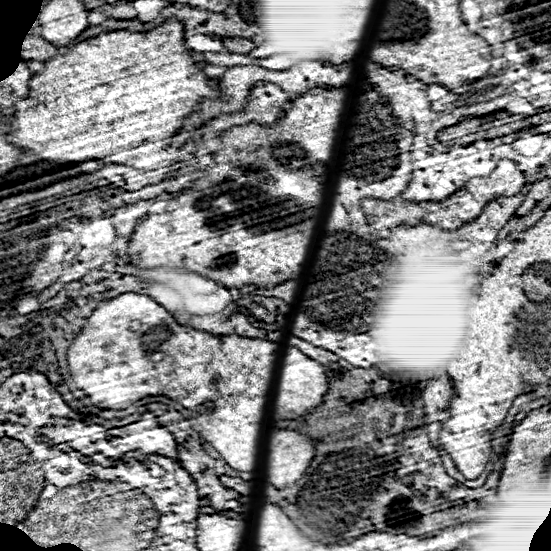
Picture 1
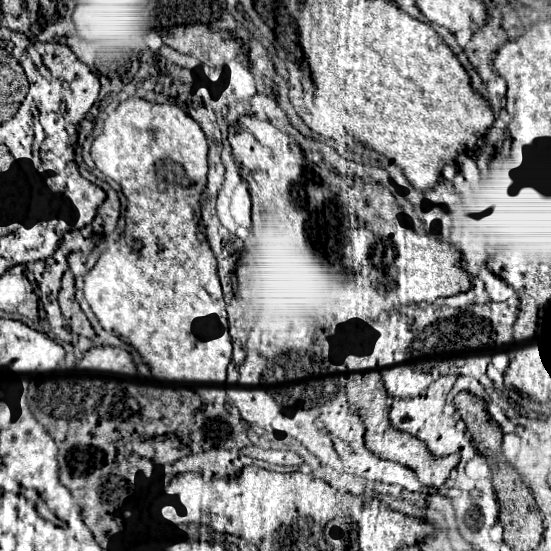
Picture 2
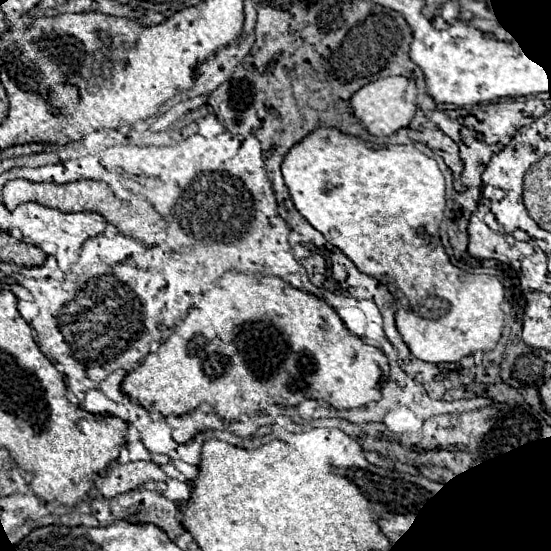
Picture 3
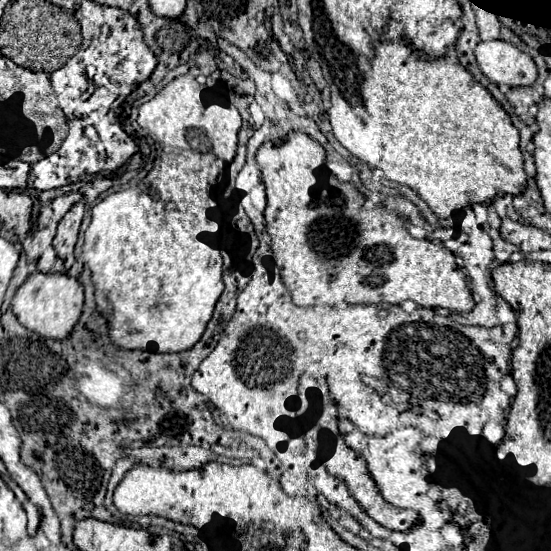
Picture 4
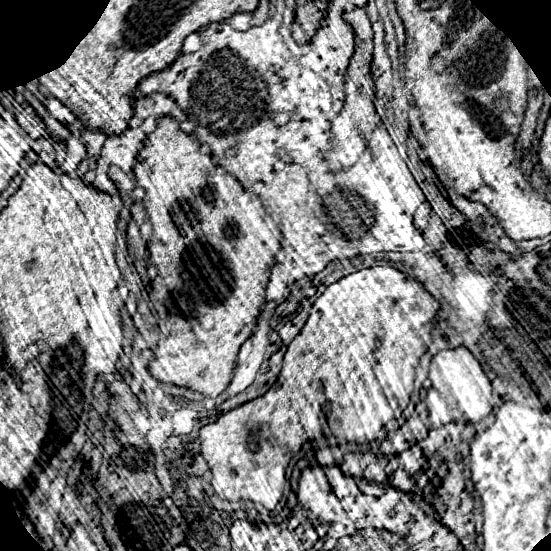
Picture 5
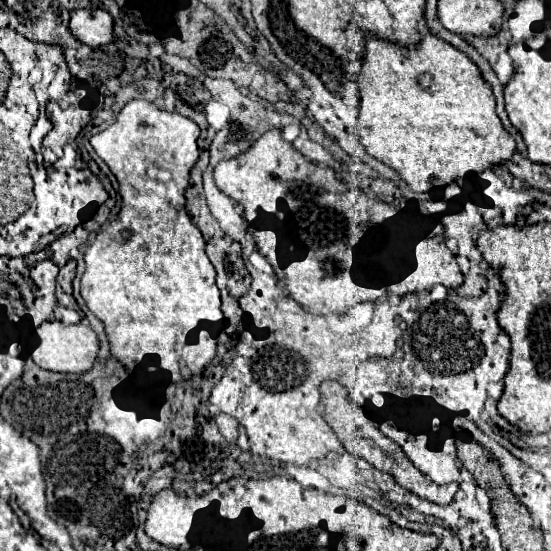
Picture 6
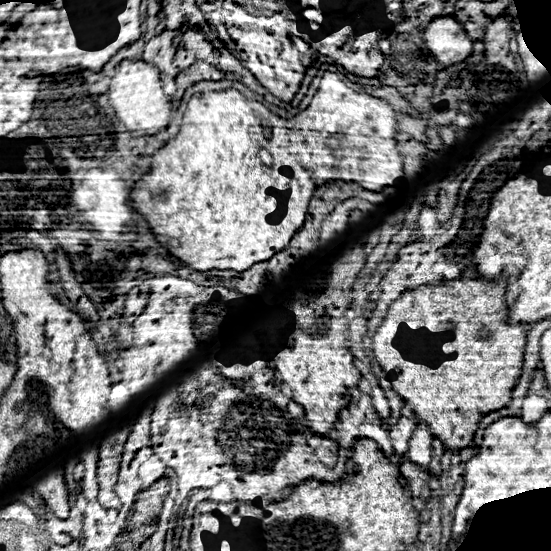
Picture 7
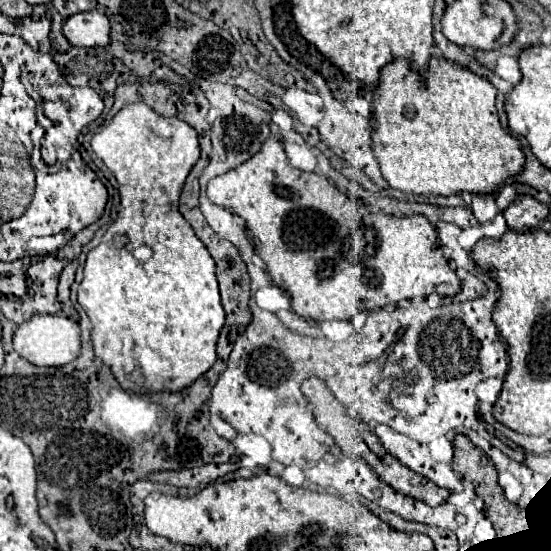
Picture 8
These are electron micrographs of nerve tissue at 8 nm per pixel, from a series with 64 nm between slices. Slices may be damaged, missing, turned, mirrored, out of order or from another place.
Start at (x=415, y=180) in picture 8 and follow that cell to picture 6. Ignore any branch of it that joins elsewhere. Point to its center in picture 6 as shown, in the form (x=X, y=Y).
(x=432, y=136)

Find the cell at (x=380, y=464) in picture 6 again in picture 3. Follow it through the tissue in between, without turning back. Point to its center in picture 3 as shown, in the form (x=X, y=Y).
(x=136, y=218)

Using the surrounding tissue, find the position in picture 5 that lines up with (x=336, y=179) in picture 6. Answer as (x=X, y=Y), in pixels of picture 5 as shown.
(x=159, y=288)

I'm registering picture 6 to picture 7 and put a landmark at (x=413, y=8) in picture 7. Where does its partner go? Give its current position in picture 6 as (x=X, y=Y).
(x=52, y=42)

